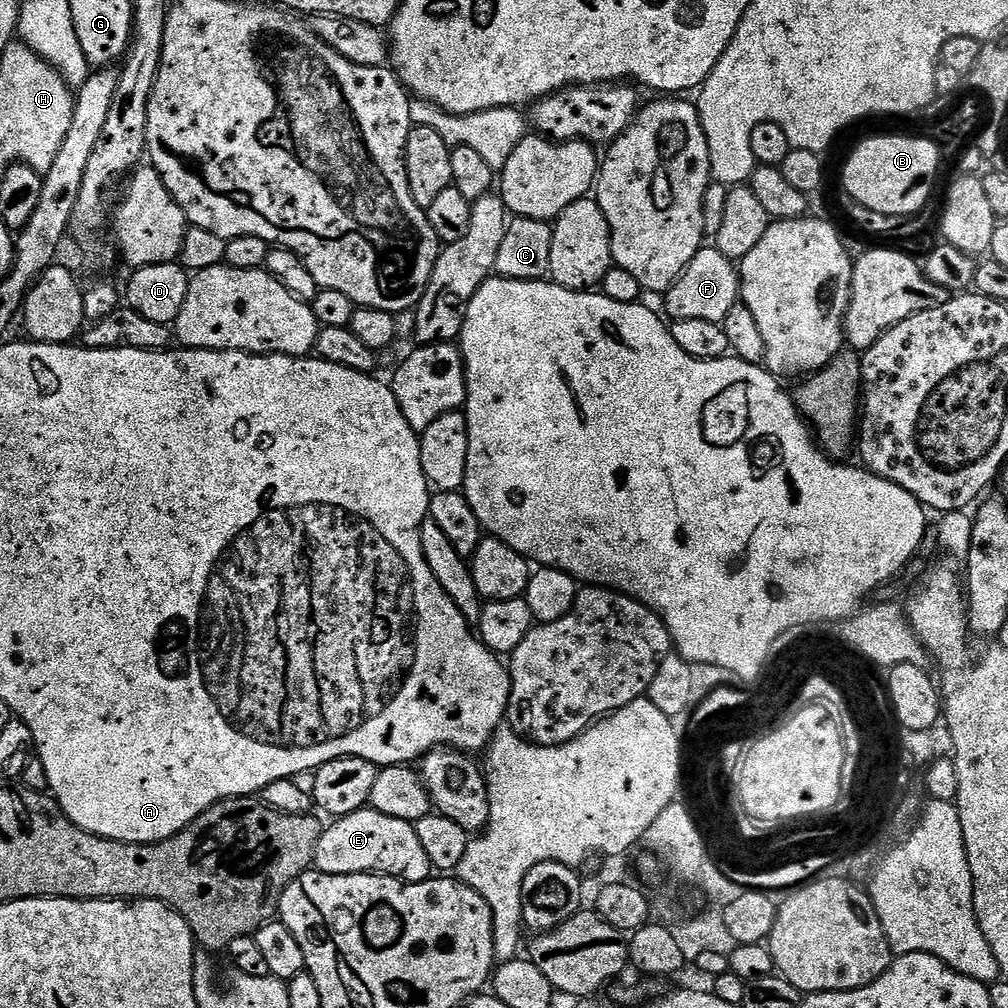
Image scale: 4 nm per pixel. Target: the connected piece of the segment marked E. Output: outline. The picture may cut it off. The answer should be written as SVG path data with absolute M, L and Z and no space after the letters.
M371 806L333 819L331 823L325 827L322 838L318 838L315 871L339 876L370 872L405 880L408 884L417 884L433 875L430 858L426 858L426 850L422 850L422 842L418 842L415 823L390 818L390 814L382 814Z

